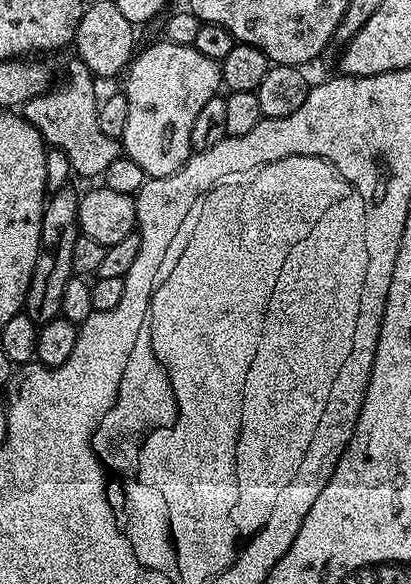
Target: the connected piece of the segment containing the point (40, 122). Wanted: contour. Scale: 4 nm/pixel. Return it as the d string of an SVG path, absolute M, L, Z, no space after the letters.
M75 58L67 68L67 76L64 84L56 83L45 94L34 96L28 104L22 105L21 114L39 131L44 144L61 150L65 158L69 158L69 166L76 177L99 178L112 162L117 162L121 144L109 138L109 134L101 134L101 126L97 126L99 100L95 96L96 81L91 71Z

